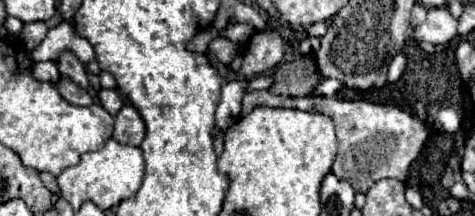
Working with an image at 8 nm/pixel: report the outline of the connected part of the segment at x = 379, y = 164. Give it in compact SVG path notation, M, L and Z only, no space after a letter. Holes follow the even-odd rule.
M258 90L258 92L248 92L244 96L240 118L250 114L258 106L296 108L304 112L318 112L318 114L330 116L334 120L336 138L338 138L338 154L336 154L332 172L338 178L348 180L356 188L356 192L362 192L362 194L366 194L368 188L382 178L394 178L394 180L404 182L408 176L410 164L418 158L428 138L428 130L418 118L388 104L372 104L372 102L362 102L362 100L348 102L348 100L336 100L336 98L326 98L326 96L288 98L288 96L270 94L268 90ZM354 128L356 128L356 134L352 132Z

